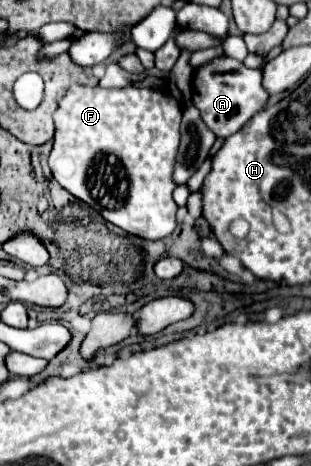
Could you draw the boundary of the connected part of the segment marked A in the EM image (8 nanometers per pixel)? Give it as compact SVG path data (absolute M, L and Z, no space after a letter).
M214 58L206 62L192 80L192 102L202 114L208 128L222 138L236 134L254 114L264 110L270 94L262 84L262 72L246 68L234 58Z

